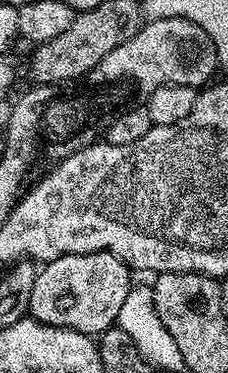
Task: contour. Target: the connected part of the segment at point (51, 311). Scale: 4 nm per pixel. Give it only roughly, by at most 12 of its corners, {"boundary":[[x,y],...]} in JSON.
{"boundary":[[107,250],[36,274],[29,315],[99,336],[115,325],[131,269]]}

